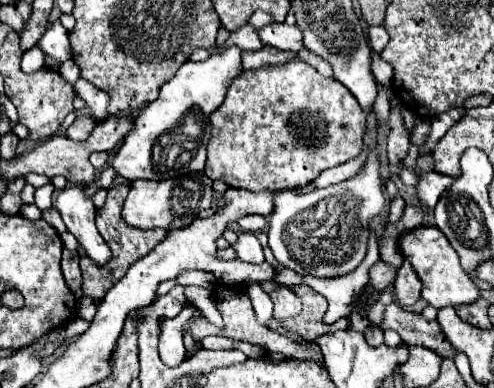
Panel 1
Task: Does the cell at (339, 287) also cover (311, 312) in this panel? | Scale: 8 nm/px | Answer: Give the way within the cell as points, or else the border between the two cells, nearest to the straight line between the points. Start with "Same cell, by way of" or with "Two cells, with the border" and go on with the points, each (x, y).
Two cells, with the border (290, 287), (305, 284), (324, 296), (329, 304), (329, 308), (324, 316), (326, 324), (336, 323), (341, 317), (349, 316)

